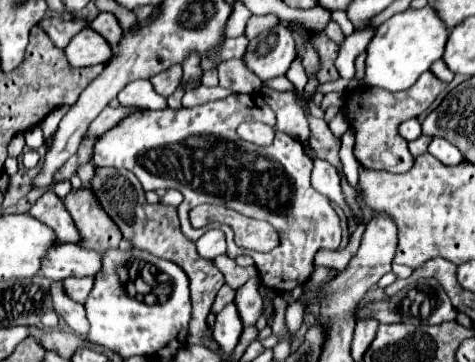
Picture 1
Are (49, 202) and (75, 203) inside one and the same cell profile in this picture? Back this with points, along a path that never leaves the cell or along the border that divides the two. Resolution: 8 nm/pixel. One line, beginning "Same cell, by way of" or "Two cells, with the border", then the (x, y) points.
Two cells, with the border (63, 200), (68, 213), (74, 220), (76, 229), (79, 231), (79, 242), (76, 245)

